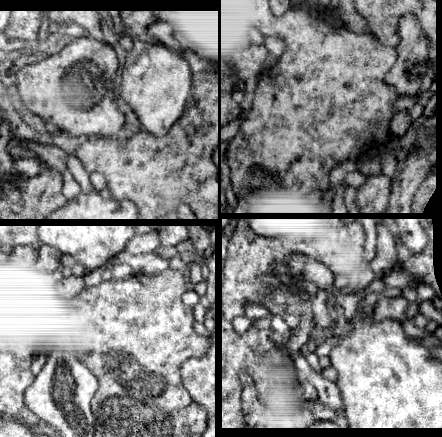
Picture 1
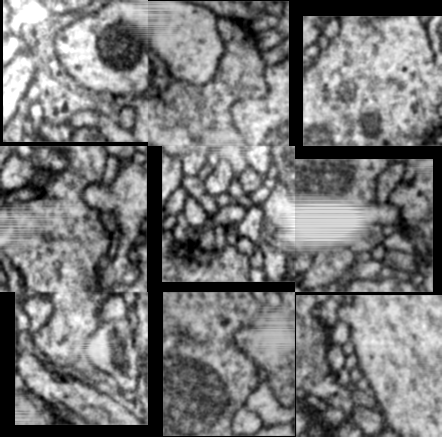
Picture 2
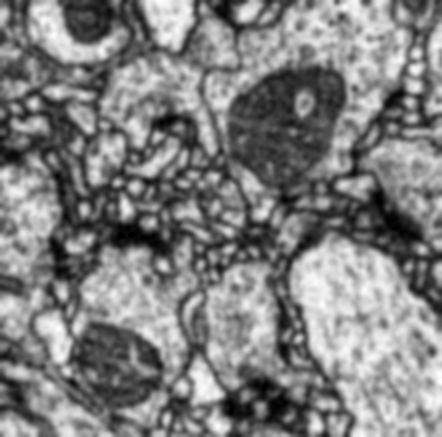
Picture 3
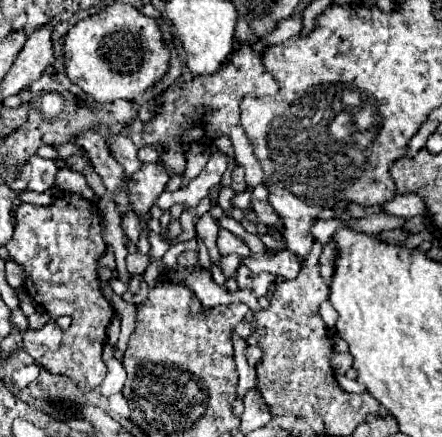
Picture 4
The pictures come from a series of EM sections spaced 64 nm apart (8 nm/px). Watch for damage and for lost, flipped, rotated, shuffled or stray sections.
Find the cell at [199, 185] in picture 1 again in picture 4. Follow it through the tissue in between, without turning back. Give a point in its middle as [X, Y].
[209, 107]

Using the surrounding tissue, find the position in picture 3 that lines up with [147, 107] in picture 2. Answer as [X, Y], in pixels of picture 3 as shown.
[108, 79]

